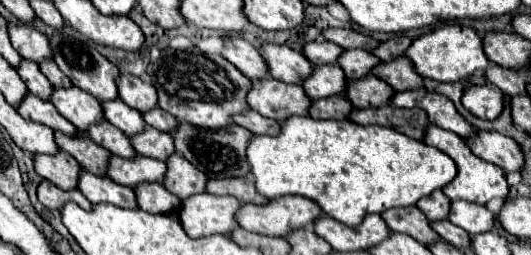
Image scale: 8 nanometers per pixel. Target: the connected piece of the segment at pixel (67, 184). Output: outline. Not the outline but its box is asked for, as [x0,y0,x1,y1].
[35,150,81,190]

